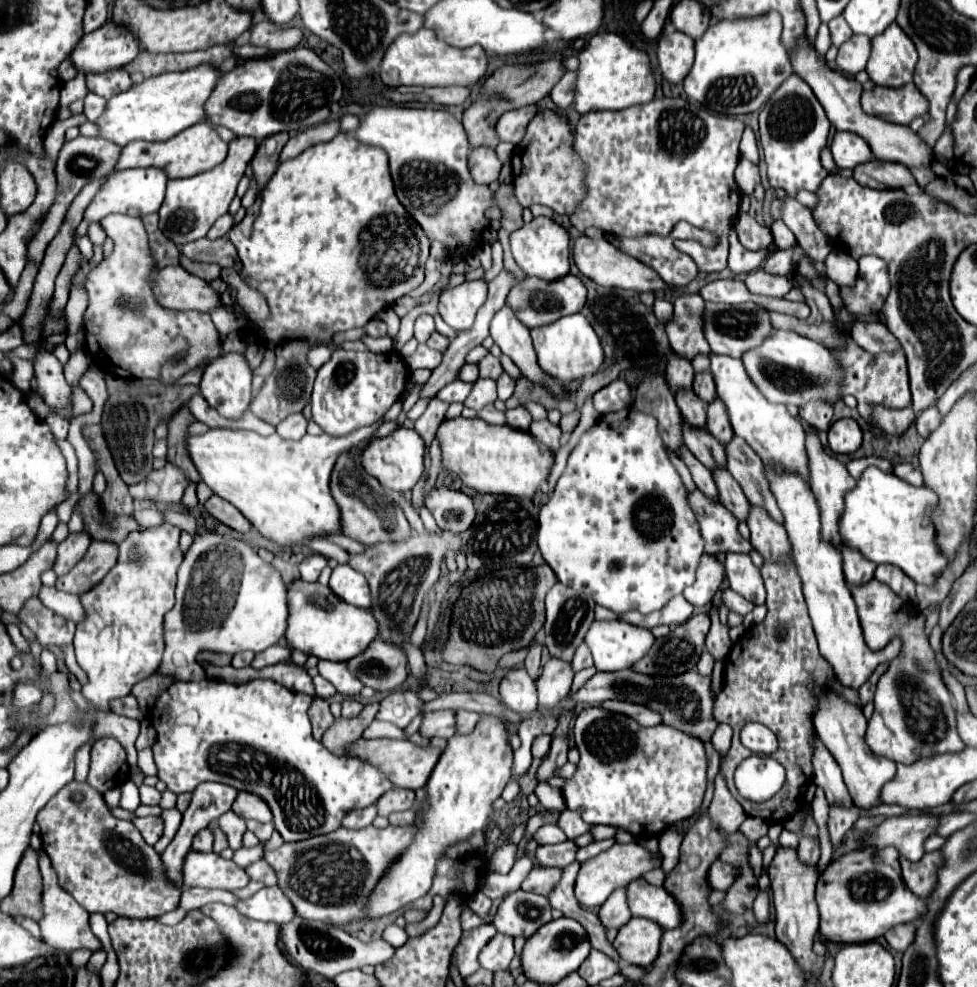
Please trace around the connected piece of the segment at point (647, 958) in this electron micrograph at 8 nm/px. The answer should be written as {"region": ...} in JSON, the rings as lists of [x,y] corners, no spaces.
{"region":[[[632,917],[616,935],[614,945],[626,963],[650,967],[660,955],[660,939],[664,929],[650,919]]]}

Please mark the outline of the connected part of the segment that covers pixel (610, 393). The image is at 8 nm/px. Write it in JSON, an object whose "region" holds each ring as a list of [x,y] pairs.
{"region":[[[616,379],[610,385],[606,385],[604,389],[600,389],[592,397],[592,401],[594,401],[594,409],[600,415],[606,415],[606,413],[624,409],[624,407],[630,405],[630,387],[626,385],[626,381]]]}

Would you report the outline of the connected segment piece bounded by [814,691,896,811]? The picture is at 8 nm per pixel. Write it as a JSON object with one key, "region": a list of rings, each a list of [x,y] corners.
{"region":[[[834,691],[822,693],[818,697],[818,711],[816,711],[814,727],[816,727],[818,737],[826,745],[826,749],[832,753],[832,757],[840,765],[842,775],[844,775],[844,783],[852,795],[854,805],[864,811],[874,809],[878,805],[884,805],[880,793],[882,793],[884,783],[888,783],[896,777],[896,763],[892,763],[884,757],[878,757],[868,749],[868,745],[864,741],[866,717],[862,715],[862,711],[858,707],[850,705],[848,701],[844,701],[842,697],[838,697]]]}

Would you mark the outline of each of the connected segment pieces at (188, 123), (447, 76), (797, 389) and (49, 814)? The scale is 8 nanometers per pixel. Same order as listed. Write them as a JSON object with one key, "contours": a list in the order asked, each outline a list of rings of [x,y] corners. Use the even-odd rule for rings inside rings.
{"contours":[[[[202,63],[182,73],[164,73],[158,77],[150,77],[140,85],[132,85],[128,91],[114,95],[102,117],[98,119],[100,137],[124,147],[130,141],[168,141],[180,131],[200,123],[206,119],[204,103],[212,95],[222,71],[214,65]]],[[[420,29],[416,33],[402,33],[400,37],[396,37],[396,41],[392,41],[392,45],[388,45],[380,63],[380,79],[388,87],[400,87],[400,85],[470,87],[484,77],[486,65],[488,65],[486,53],[484,49],[480,49],[480,45],[456,49],[440,41],[432,29]]],[[[772,329],[762,345],[744,353],[742,359],[750,379],[770,403],[792,403],[800,407],[810,399],[826,399],[832,403],[840,399],[842,373],[832,357],[832,351],[808,337],[786,329]]],[[[72,783],[72,789],[58,791],[56,799],[48,801],[36,817],[42,827],[42,849],[52,861],[60,887],[88,913],[112,911],[118,917],[148,919],[178,909],[182,887],[166,879],[160,853],[142,839],[132,821],[112,817],[102,795],[88,783]],[[76,791],[84,795],[78,805],[72,799]]]]}

